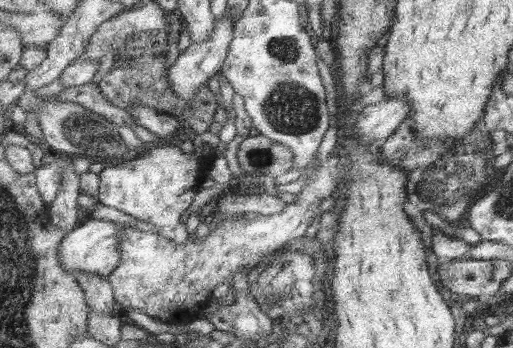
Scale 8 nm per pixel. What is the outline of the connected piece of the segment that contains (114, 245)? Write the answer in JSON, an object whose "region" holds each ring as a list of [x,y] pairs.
{"region":[[[88,218],[83,221],[74,232],[67,234],[63,240],[62,250],[60,252],[62,264],[70,273],[77,274],[86,272],[86,274],[97,274],[108,278],[121,263],[121,244],[124,229],[127,224],[115,224],[109,220],[95,220]]]}

